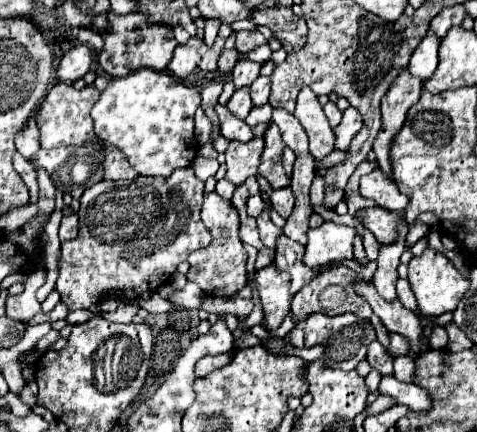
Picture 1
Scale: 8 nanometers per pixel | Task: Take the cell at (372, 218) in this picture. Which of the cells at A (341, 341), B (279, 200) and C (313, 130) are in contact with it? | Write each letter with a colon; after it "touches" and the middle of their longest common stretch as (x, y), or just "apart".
A: apart
B: apart
C: apart

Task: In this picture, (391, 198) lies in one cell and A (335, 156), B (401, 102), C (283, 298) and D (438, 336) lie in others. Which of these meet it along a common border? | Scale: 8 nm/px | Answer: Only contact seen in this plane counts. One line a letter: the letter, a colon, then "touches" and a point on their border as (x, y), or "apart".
A: apart
B: touches (383, 173)
C: apart
D: apart

